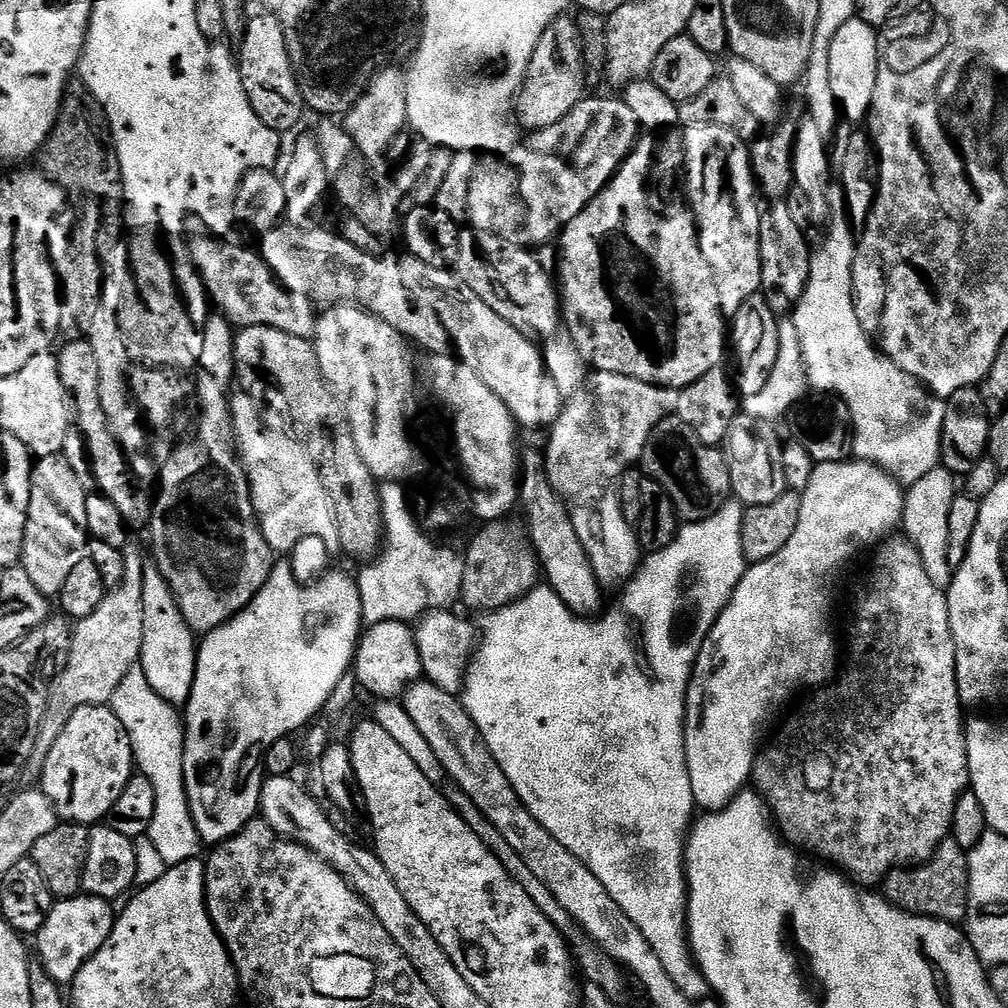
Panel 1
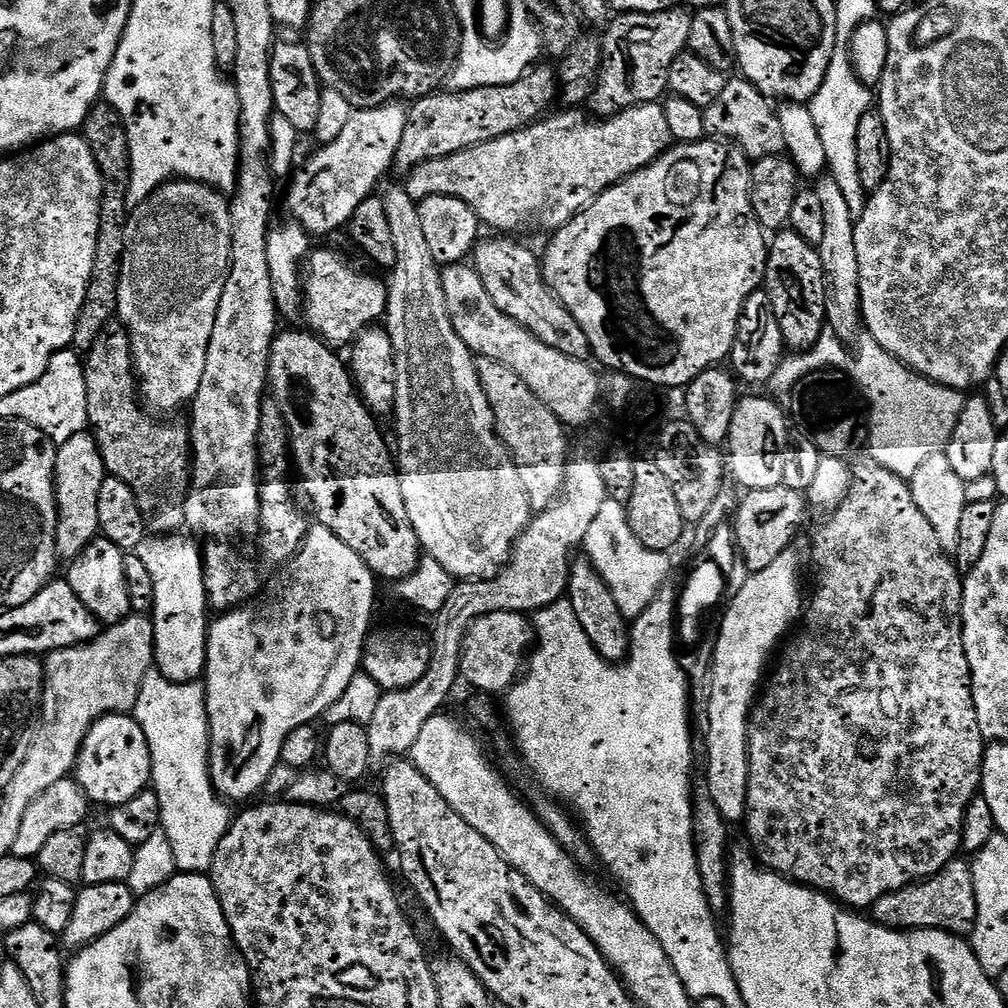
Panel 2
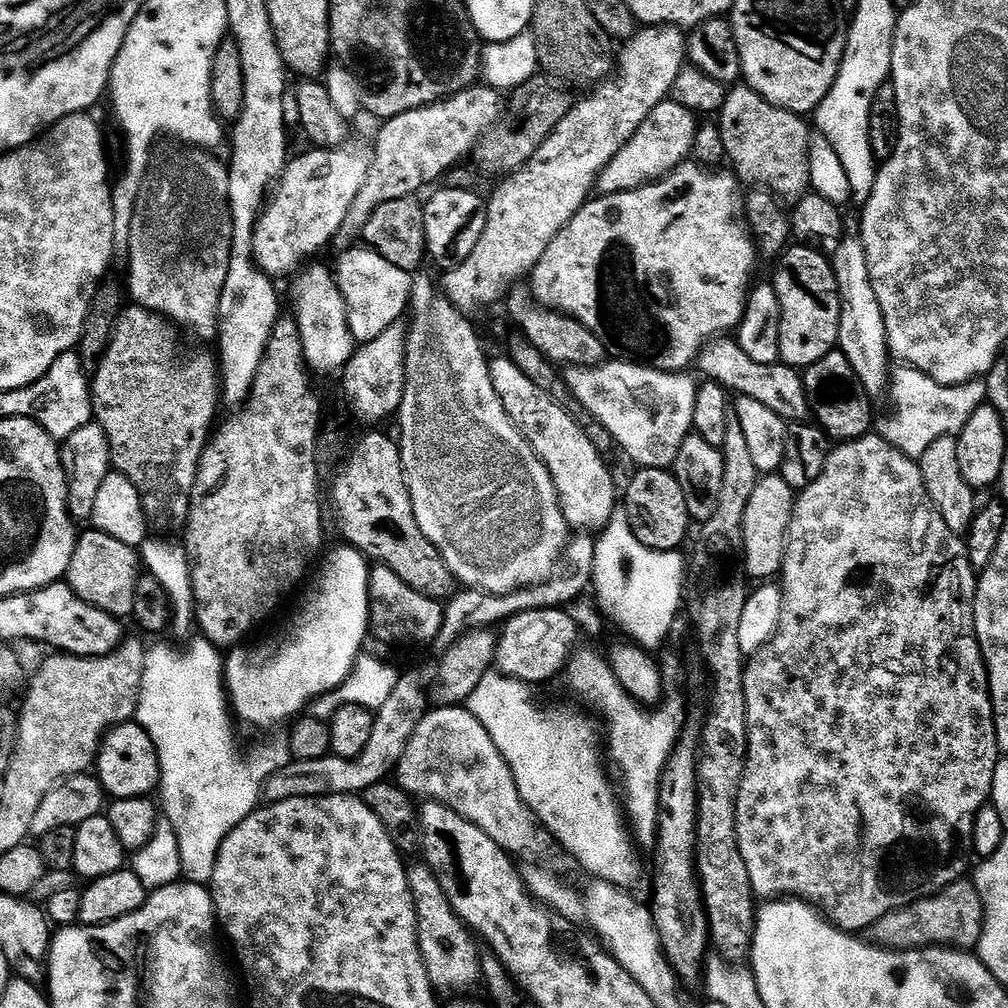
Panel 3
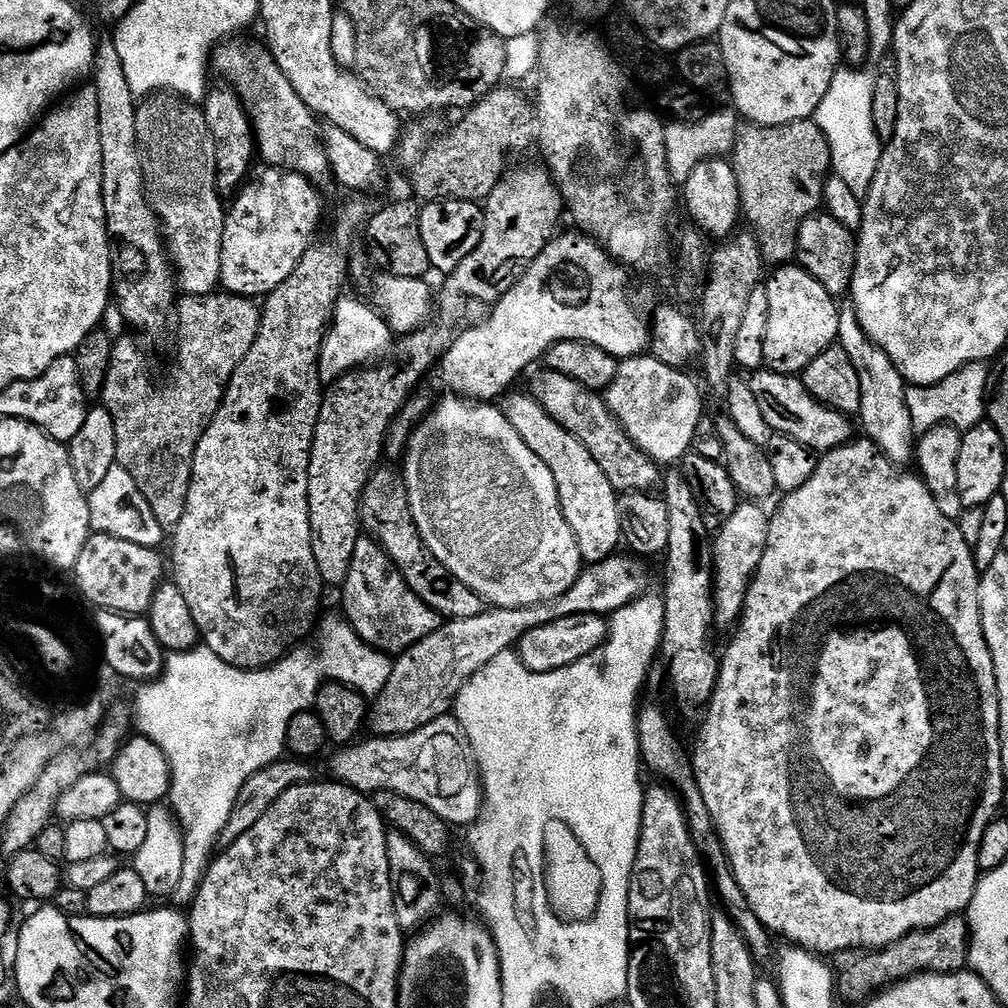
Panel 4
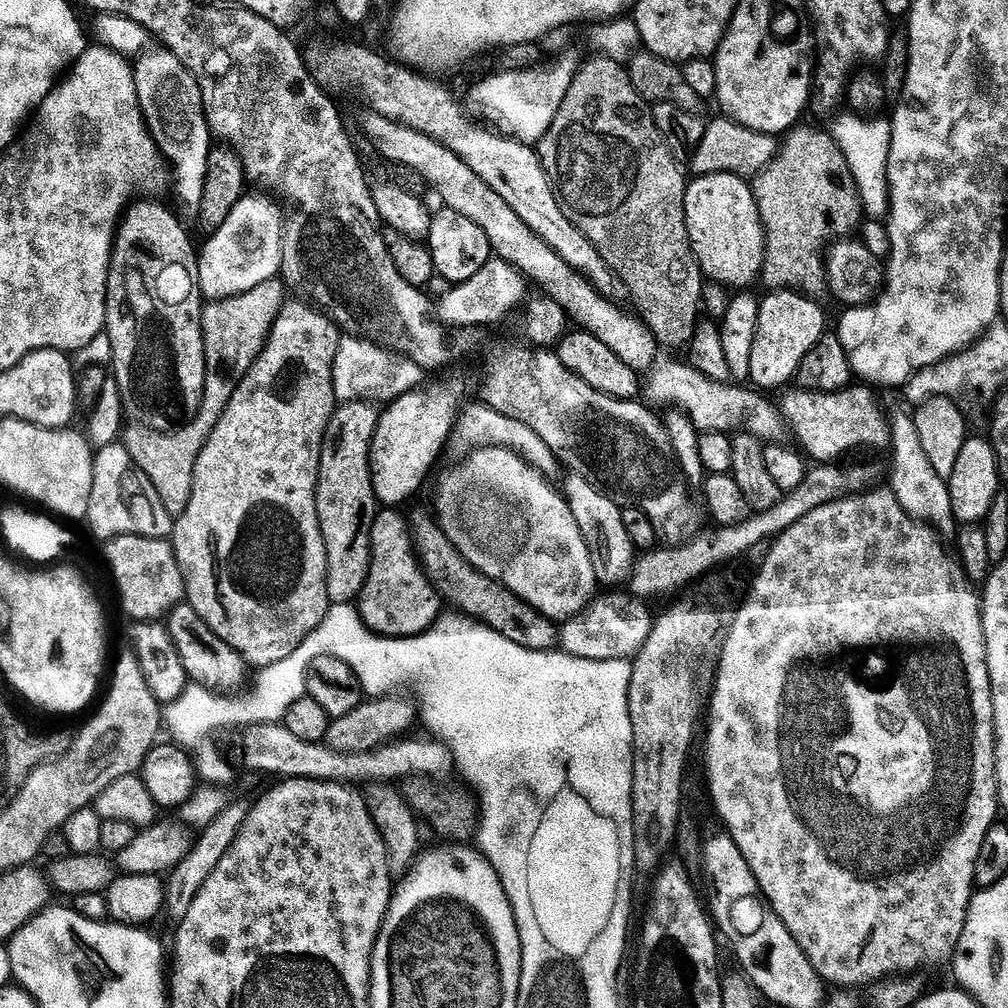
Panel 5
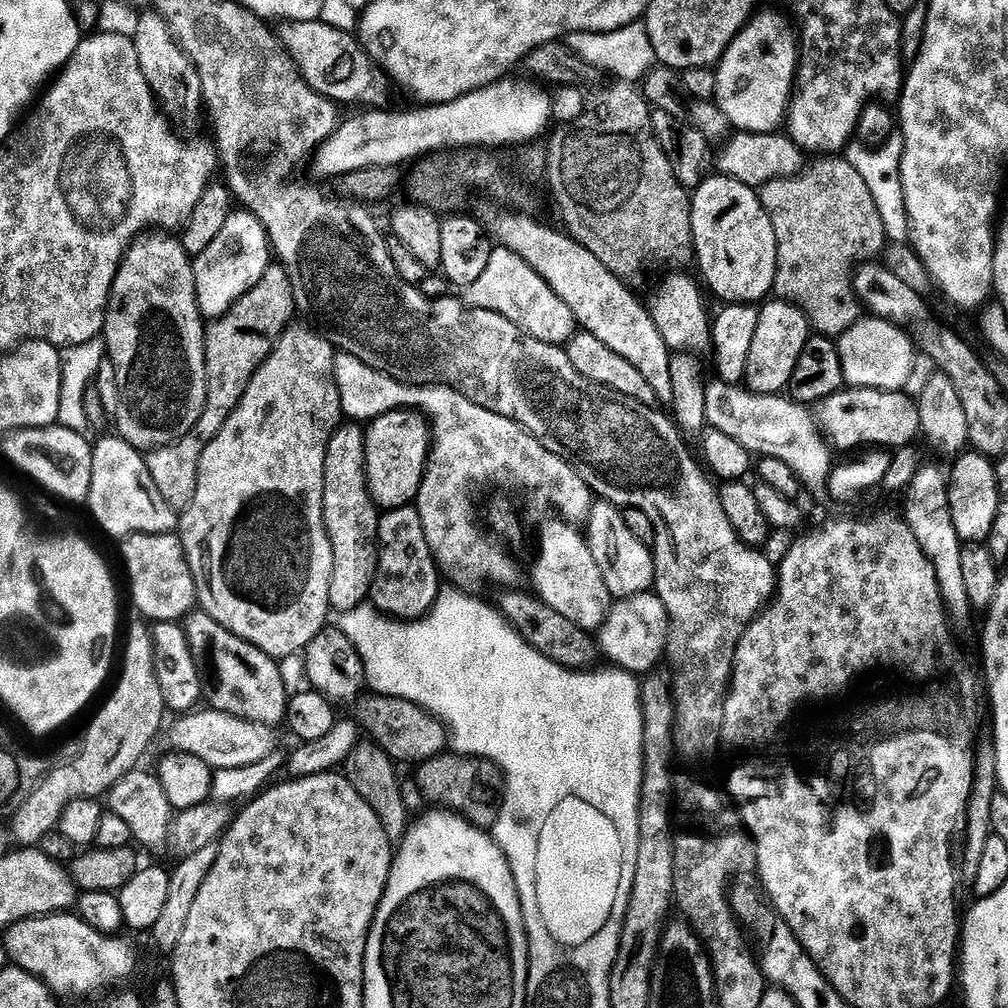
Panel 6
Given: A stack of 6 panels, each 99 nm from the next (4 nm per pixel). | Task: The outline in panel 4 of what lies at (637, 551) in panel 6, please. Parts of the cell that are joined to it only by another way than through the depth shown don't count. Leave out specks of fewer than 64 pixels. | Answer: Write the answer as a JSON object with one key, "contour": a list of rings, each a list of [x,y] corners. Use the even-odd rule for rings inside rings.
{"contour":[[[507,393],[502,400],[502,411],[509,422],[519,432],[519,436],[523,438],[528,446],[540,458],[546,466],[550,467],[550,472],[554,474],[555,484],[558,486],[560,505],[563,508],[563,514],[571,529],[575,532],[575,538],[579,542],[579,552],[581,559],[588,564],[597,564],[600,561],[607,560],[619,548],[623,541],[621,534],[621,518],[618,517],[617,502],[619,495],[606,478],[604,468],[593,458],[590,450],[582,441],[577,439],[572,432],[566,431],[558,422],[554,422],[546,410],[536,399],[530,394],[514,394]]]}

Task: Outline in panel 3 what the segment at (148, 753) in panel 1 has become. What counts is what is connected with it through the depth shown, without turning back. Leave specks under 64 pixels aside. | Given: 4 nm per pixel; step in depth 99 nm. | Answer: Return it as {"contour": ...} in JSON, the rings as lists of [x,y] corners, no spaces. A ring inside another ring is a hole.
{"contour":[[[197,638],[185,652],[175,652],[160,644],[147,649],[144,673],[140,683],[140,702],[136,705],[135,723],[140,724],[156,747],[160,759],[160,782],[158,796],[164,799],[163,811],[171,820],[180,850],[180,871],[185,881],[207,885],[214,874],[214,862],[222,842],[245,818],[245,809],[259,805],[268,777],[286,764],[280,756],[264,748],[248,761],[240,757],[236,749],[236,736],[232,733],[233,713],[230,711],[230,697],[226,691],[226,664],[221,649]]]}

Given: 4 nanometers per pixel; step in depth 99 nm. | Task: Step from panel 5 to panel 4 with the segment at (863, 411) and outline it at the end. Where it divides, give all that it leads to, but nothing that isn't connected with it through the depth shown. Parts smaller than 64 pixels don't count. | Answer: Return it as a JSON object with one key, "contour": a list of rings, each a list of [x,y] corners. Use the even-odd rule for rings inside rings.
{"contour":[[[756,370],[749,376],[752,377],[747,377],[747,386],[763,405],[765,421],[773,433],[794,438],[816,454],[840,448],[853,439],[852,424],[848,421],[851,419],[845,413],[836,412],[816,401],[799,375],[784,370]]]}

